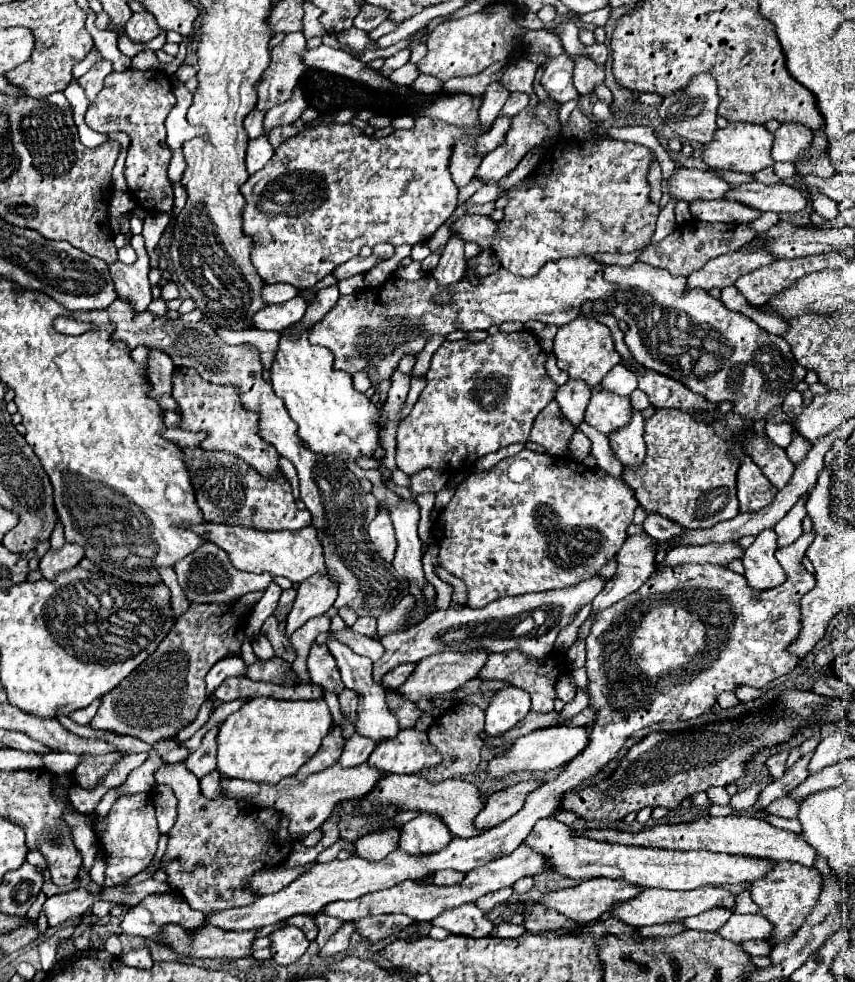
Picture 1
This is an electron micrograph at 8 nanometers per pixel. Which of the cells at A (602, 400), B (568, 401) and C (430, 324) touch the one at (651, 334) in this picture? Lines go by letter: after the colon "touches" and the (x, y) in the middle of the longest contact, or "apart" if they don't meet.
A: apart
B: apart
C: touches (608, 281)

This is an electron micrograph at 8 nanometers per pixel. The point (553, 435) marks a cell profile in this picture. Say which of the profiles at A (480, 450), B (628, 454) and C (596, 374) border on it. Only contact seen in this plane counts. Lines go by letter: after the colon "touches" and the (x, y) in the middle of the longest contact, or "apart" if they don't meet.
A: touches (535, 417)
B: apart
C: apart

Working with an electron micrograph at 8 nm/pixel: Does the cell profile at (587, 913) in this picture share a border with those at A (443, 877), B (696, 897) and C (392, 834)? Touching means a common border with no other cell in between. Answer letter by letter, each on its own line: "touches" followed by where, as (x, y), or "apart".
A: apart
B: touches (623, 902)
C: apart

